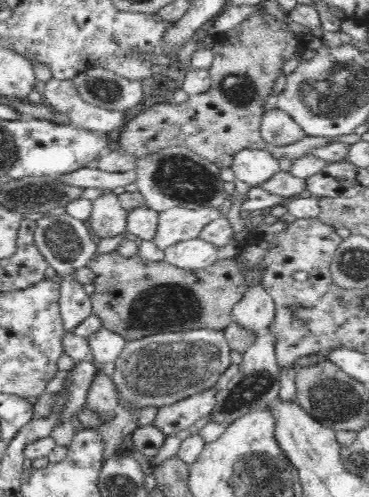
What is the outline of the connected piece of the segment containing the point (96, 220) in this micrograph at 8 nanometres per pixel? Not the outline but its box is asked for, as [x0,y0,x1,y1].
[87,190,126,240]

